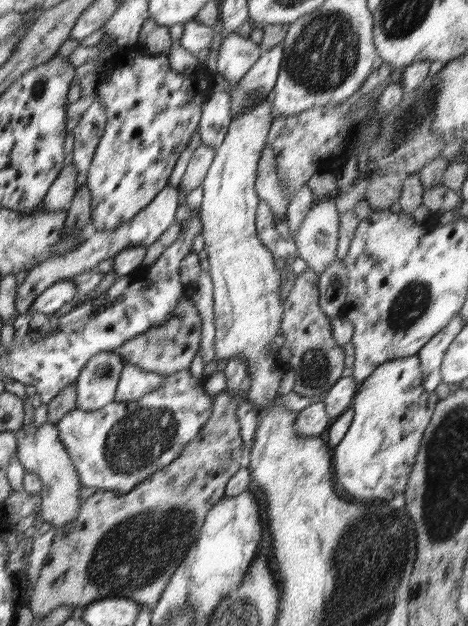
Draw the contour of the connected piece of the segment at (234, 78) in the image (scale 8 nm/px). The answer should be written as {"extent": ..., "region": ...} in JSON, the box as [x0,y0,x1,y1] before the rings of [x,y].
{"extent":[217,33,264,82],"region":[[[236,33],[226,35],[222,39],[217,57],[217,73],[226,82],[238,82],[250,71],[250,68],[264,54],[259,44],[249,37]]]}

